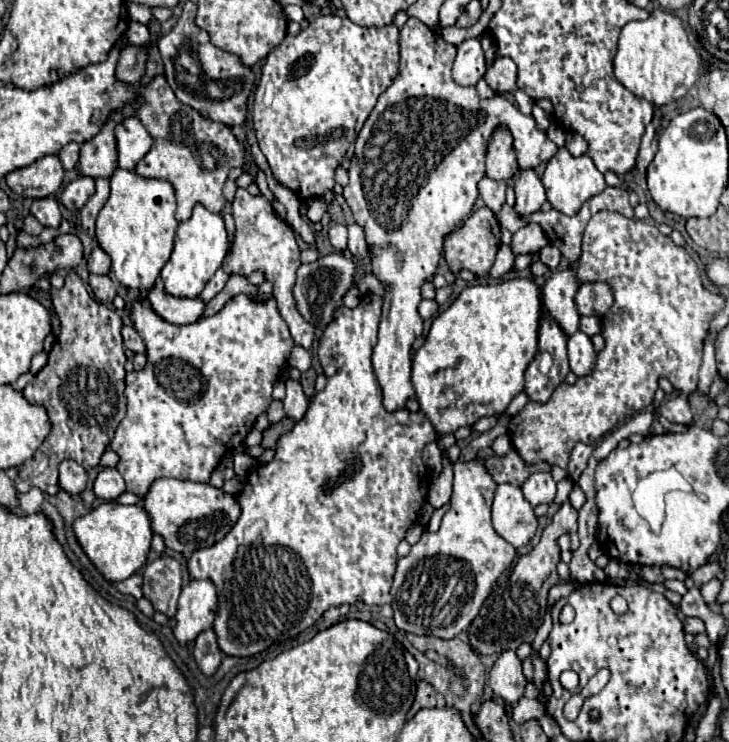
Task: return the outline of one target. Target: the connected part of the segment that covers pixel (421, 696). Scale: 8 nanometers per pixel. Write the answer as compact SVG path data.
M420 680L414 704L412 704L410 712L408 712L408 718L412 718L420 708L432 708L432 706L436 706L436 690L432 688L432 684Z

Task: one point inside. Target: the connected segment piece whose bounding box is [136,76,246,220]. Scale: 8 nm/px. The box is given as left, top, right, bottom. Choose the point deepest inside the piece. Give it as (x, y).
(196, 154)

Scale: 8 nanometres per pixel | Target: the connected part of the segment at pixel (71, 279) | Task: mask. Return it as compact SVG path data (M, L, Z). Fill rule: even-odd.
M76 272L66 276L62 290L52 288L50 294L54 310L60 318L60 336L50 350L48 364L24 388L24 396L48 410L52 432L36 450L34 458L18 468L14 484L20 492L28 492L38 486L42 492L54 496L58 494L58 464L64 458L76 460L86 468L96 468L102 454L110 446L112 436L126 414L126 354L120 336L120 316L90 296L88 286ZM44 456L50 456L50 464L46 470L40 470Z

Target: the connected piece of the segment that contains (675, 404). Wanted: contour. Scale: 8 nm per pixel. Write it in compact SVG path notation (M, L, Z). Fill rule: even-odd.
M674 394L670 400L666 400L660 406L660 414L668 422L676 422L676 424L690 424L692 422L692 412L690 412L688 400L682 398L680 394Z

